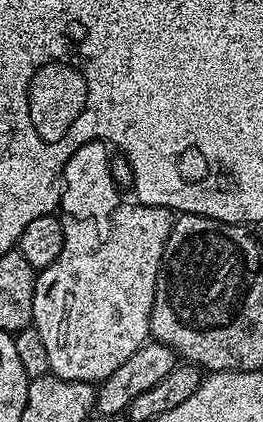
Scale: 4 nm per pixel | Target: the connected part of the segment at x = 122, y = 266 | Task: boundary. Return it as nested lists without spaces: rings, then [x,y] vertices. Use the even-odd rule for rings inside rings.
[[[137,203],[137,213],[133,213],[131,215],[131,227],[127,227],[127,225],[121,225],[121,227],[125,227],[123,231],[121,231],[121,241],[117,241],[115,243],[115,249],[105,249],[105,253],[101,253],[99,257],[77,257],[75,253],[64,253],[64,251],[59,251],[59,259],[55,259],[55,263],[51,263],[46,269],[40,270],[37,273],[37,282],[35,283],[35,295],[33,296],[33,323],[32,328],[37,329],[39,331],[39,336],[42,337],[44,345],[47,346],[47,359],[49,360],[49,372],[54,377],[58,377],[59,379],[67,379],[68,381],[74,379],[84,379],[90,383],[100,383],[107,379],[107,375],[111,375],[111,371],[115,371],[119,366],[123,364],[124,361],[130,356],[135,355],[135,351],[139,351],[139,347],[144,345],[146,341],[150,340],[151,334],[149,332],[149,320],[151,319],[151,307],[153,306],[153,300],[155,299],[155,287],[157,286],[157,276],[159,275],[159,271],[161,270],[161,260],[163,259],[163,251],[167,247],[167,239],[171,235],[171,227],[173,226],[173,222],[175,220],[175,213],[172,209],[164,209],[163,207],[155,207],[154,205],[143,205]]]

